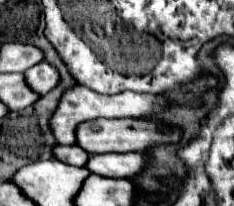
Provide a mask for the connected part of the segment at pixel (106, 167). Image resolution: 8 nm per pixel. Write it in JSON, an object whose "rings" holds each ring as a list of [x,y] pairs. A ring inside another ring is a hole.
{"rings":[[[106,153],[106,155],[90,155],[84,167],[94,175],[120,179],[120,177],[132,177],[138,171],[142,171],[146,161],[148,157],[142,153]]]}

